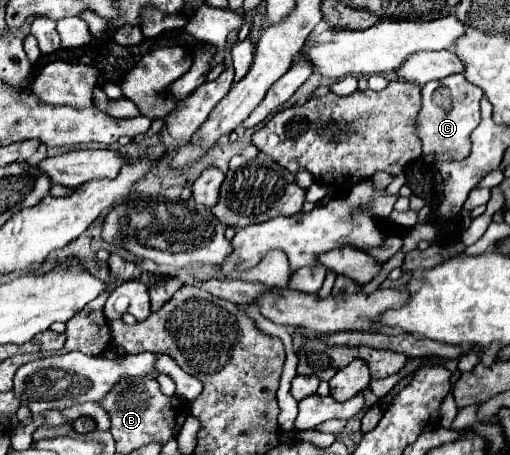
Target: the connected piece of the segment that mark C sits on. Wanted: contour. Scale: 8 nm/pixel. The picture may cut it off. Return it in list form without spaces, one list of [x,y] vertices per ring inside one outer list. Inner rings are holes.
[[[451,74],[443,80],[433,80],[423,86],[423,108],[419,112],[419,124],[417,134],[423,142],[423,158],[429,164],[435,164],[439,160],[463,160],[469,154],[469,134],[479,124],[479,102],[483,98],[483,90],[479,86],[473,86],[465,80],[463,74]]]

